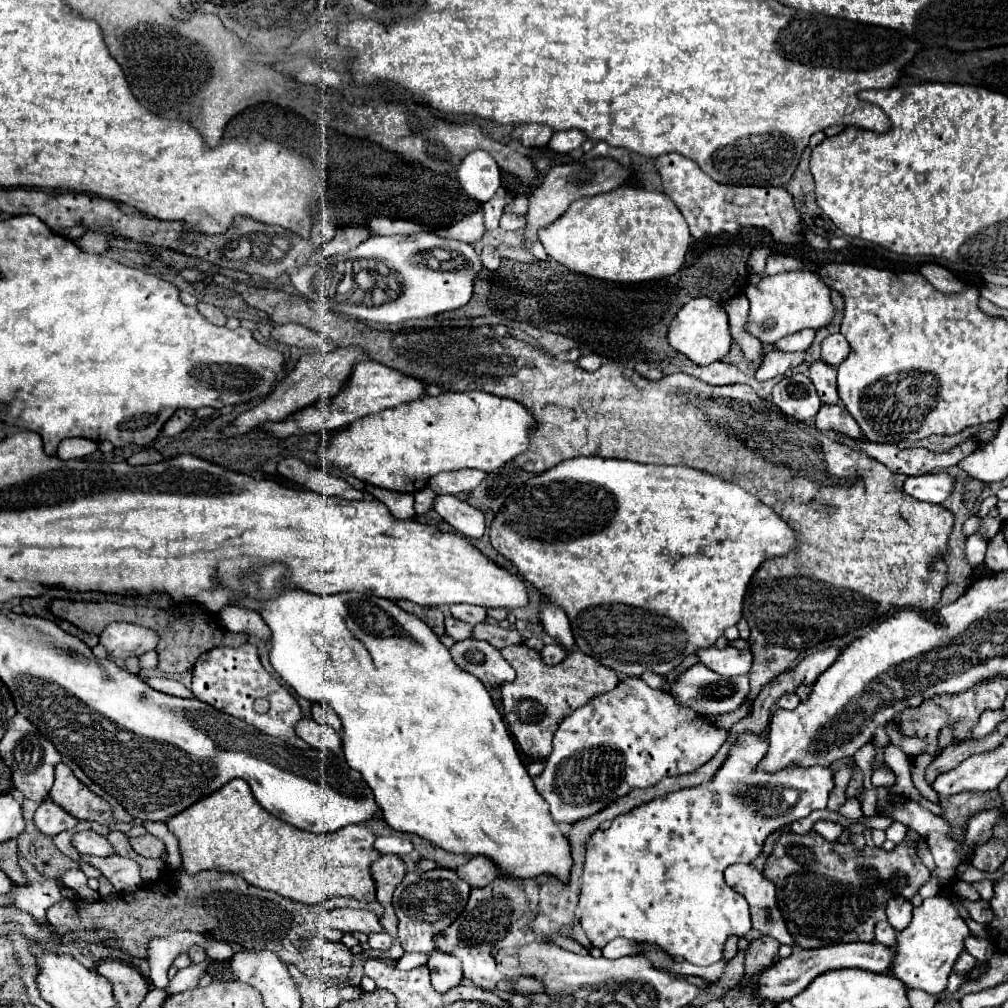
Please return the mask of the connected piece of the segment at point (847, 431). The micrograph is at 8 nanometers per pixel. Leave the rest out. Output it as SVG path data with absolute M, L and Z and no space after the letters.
M824 404L820 412L816 414L816 428L822 432L838 432L848 438L858 440L860 438L860 426L856 426L856 420L848 414L848 410L842 404L828 406Z

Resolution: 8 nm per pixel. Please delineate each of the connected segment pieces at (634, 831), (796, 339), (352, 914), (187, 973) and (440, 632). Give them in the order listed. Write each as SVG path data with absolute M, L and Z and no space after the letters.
M744 732L736 736L736 744L730 748L726 760L722 762L722 766L716 770L714 778L706 784L700 786L690 786L690 788L682 788L676 792L666 794L664 798L656 798L650 800L646 804L636 806L634 810L620 814L612 820L608 830L596 830L588 842L586 842L586 858L584 858L584 870L582 870L582 880L580 880L580 926L586 932L588 940L592 942L592 946L596 948L604 948L612 938L630 938L630 940L638 940L638 942L650 942L650 944L658 944L662 950L666 950L670 956L680 956L696 966L710 966L718 960L722 960L722 948L724 942L730 934L736 936L744 936L752 924L750 924L750 914L748 914L748 902L736 894L732 888L728 888L726 880L724 880L724 870L730 864L736 862L744 862L750 864L756 860L756 854L760 856L764 840L778 828L784 828L796 820L806 818L812 810L822 810L826 808L828 802L828 794L834 788L834 780L832 780L832 768L828 766L786 766L778 772L764 772L758 768L758 762L766 756L768 752L768 736L766 734L754 734L754 732Z
M806 328L806 330L800 330L800 332L796 332L796 334L780 340L780 342L776 342L776 348L778 348L778 350L784 350L784 352L806 350L806 348L812 344L814 336L816 336L816 330Z
M338 908L322 914L322 928L336 928L342 932L364 932L364 934L374 934L374 932L386 932L376 914L366 912L366 910L352 910L352 908Z
M206 962L178 970L178 974L170 980L168 994L178 994L178 992L186 992L190 988L196 988L204 972L206 972Z
M400 600L400 602L396 602L402 610L406 610L406 612L410 612L410 614L414 614L416 618L420 618L420 620L424 620L434 632L436 632L436 636L444 636L444 614L438 610L438 608L434 608L434 606L416 606L416 604L412 604L412 602L404 602L404 600Z

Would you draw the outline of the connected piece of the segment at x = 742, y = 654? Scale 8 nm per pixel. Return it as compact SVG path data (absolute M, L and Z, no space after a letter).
M726 646L724 650L718 650L718 648L700 650L698 656L700 656L700 662L704 662L710 670L722 676L748 674L754 662L754 656L750 650L736 650L732 646Z

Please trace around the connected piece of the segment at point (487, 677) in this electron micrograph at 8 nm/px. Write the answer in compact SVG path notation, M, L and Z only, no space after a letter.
M460 640L450 648L452 660L464 670L476 676L486 686L496 686L512 680L516 674L512 666L502 658L502 654L482 640Z

